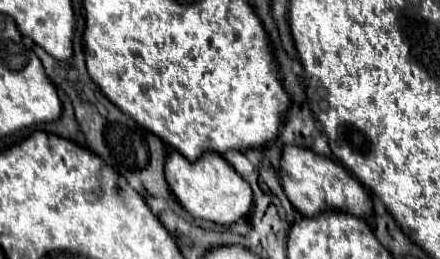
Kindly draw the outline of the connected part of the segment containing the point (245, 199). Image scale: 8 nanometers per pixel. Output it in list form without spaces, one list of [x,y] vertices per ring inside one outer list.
[[[172,150],[166,160],[166,182],[180,206],[188,210],[192,218],[214,224],[232,224],[250,214],[252,188],[220,154],[204,152],[196,162],[188,162],[180,152]]]

